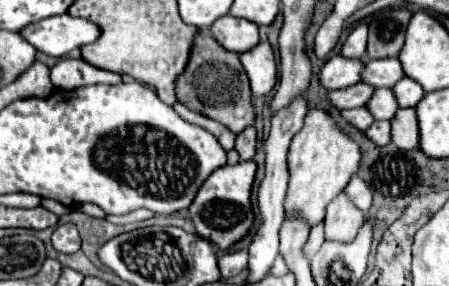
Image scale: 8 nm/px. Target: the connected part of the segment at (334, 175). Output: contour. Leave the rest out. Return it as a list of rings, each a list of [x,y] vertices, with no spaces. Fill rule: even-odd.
[[[310,109],[304,117],[302,129],[296,133],[288,153],[290,183],[284,207],[286,211],[296,211],[310,227],[324,219],[326,205],[348,185],[350,177],[360,167],[360,145],[346,135],[330,113],[322,109]]]

